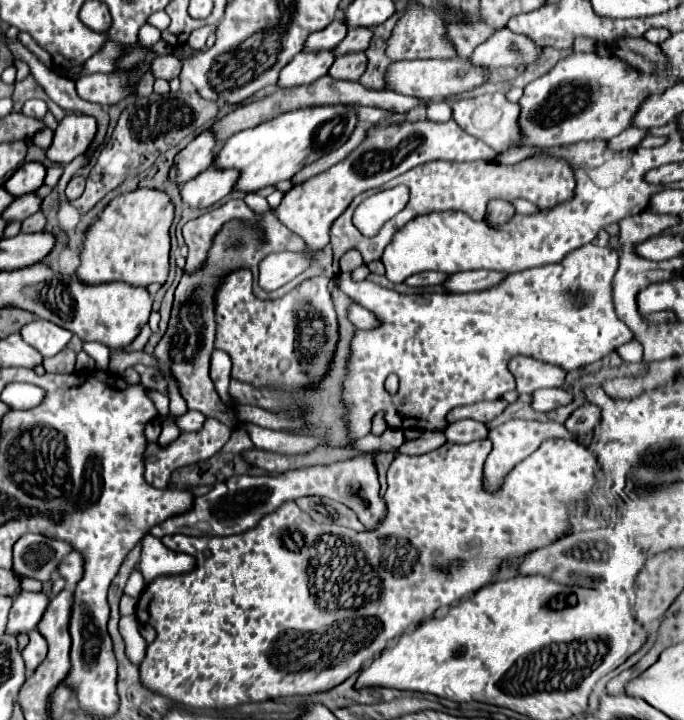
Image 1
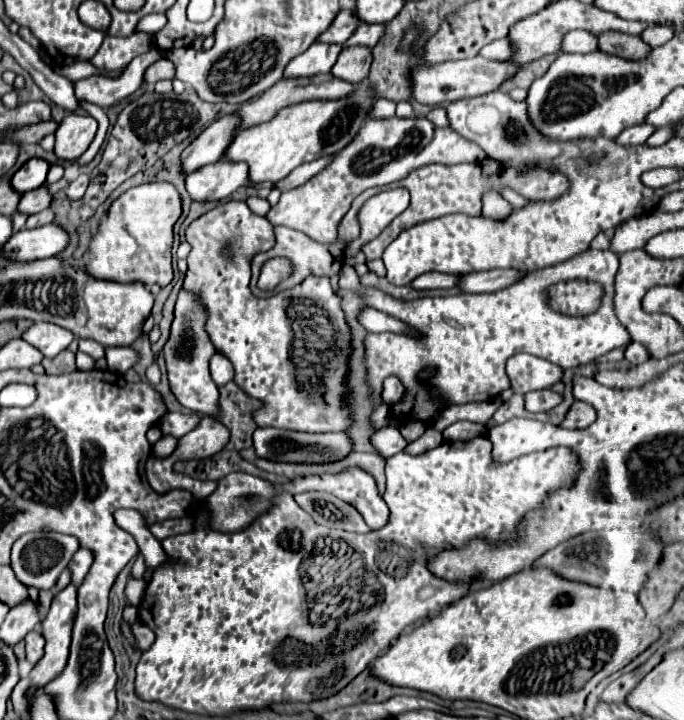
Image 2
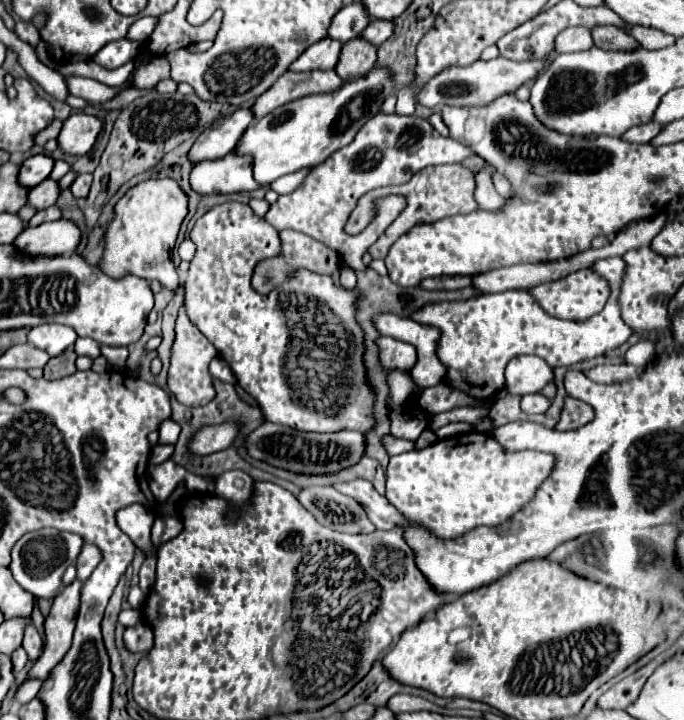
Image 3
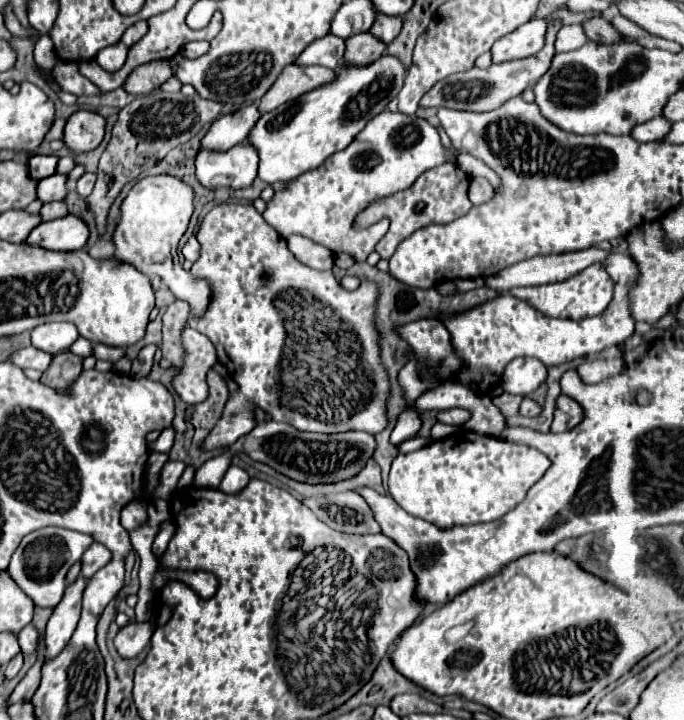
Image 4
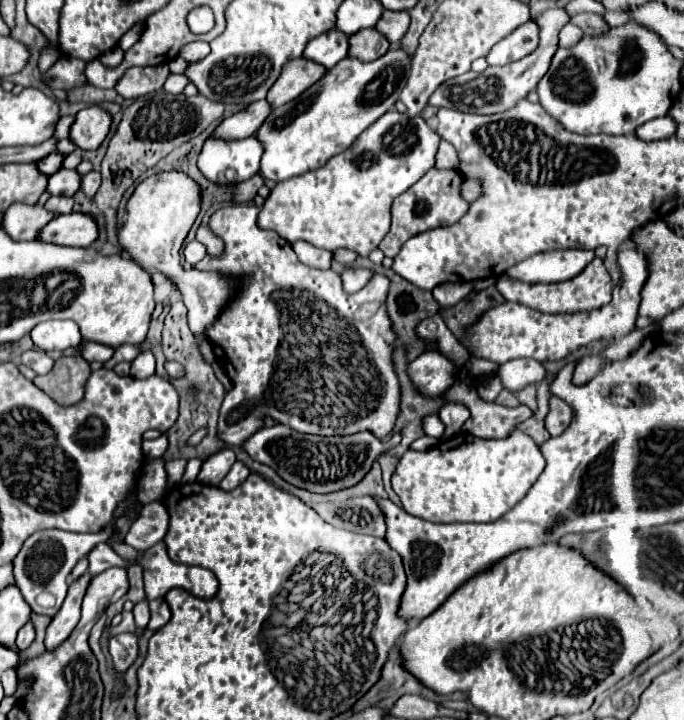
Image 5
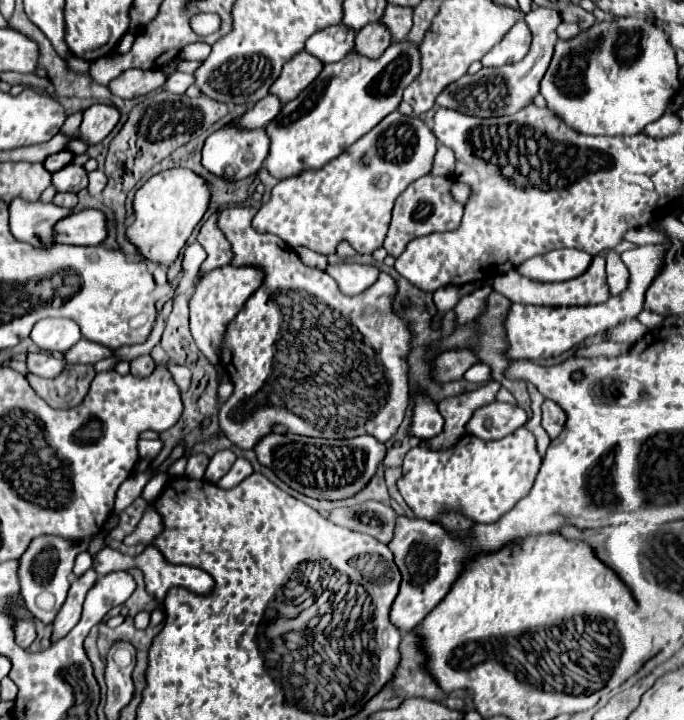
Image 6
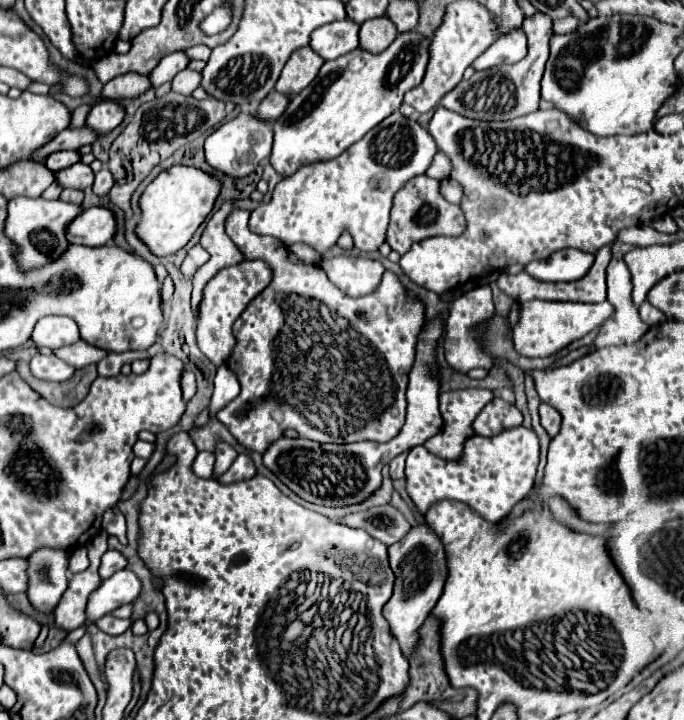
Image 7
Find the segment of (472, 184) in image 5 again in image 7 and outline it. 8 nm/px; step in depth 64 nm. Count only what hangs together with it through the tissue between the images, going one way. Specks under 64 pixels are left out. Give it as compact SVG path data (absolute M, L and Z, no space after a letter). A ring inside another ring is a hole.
M444 178L440 180L440 194L452 202L452 204L458 204L462 200L462 186L450 178Z

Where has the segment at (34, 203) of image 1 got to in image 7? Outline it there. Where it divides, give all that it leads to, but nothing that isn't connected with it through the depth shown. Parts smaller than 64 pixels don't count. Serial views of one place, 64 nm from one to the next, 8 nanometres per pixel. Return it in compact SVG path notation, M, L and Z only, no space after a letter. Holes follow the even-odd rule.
M78 162L70 168L64 168L62 172L56 172L56 180L64 186L64 188L76 188L76 190L84 190L88 186L94 184L94 172L90 166Z

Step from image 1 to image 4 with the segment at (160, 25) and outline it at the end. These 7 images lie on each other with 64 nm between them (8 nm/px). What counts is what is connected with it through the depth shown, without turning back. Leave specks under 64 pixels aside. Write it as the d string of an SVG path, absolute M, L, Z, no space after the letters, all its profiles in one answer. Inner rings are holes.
M136 22L136 24L132 24L126 32L124 32L124 36L122 36L122 44L126 44L128 48L132 46L132 44L136 44L144 34L148 32L148 22Z

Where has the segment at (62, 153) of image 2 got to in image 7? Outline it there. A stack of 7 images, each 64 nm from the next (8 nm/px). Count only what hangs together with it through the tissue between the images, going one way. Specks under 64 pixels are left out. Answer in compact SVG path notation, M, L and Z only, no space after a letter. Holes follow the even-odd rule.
M98 102L94 104L94 108L88 114L86 124L90 124L90 128L94 128L96 132L112 132L122 120L124 120L126 112L124 106L118 102Z

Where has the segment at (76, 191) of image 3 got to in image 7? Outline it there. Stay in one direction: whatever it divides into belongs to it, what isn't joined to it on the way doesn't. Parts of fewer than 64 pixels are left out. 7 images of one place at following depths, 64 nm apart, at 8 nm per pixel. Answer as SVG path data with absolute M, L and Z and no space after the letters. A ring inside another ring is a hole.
M104 166L104 168L96 174L96 180L94 180L92 190L94 190L94 194L98 194L98 196L106 196L106 194L112 190L112 186L114 186L114 176L112 176L110 170Z

